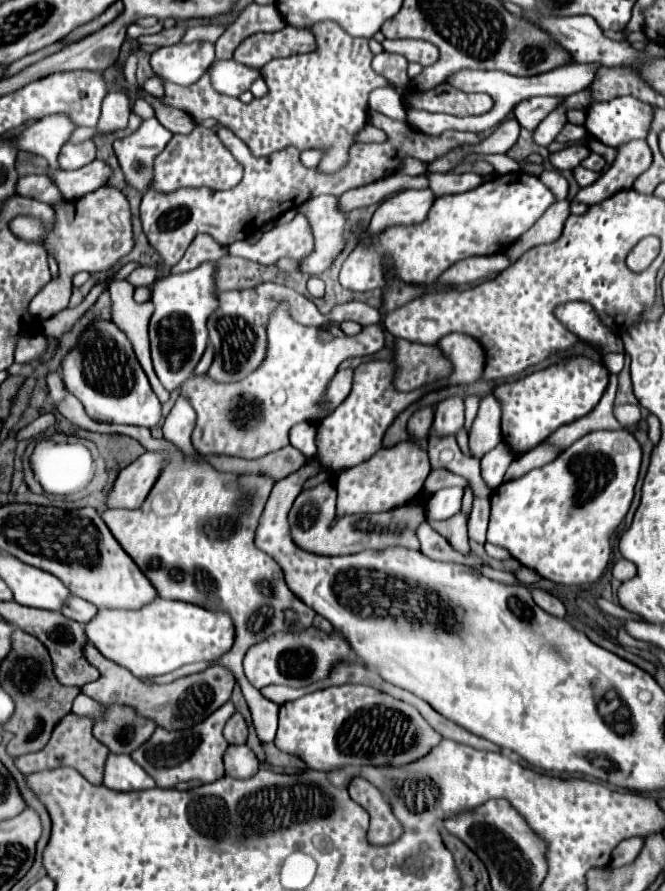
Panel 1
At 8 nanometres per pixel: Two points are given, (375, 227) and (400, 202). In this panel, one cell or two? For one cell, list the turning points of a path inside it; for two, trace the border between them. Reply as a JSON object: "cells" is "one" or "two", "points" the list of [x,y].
{"cells":"one","points":[[385,213]]}

